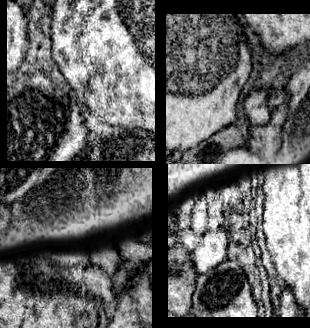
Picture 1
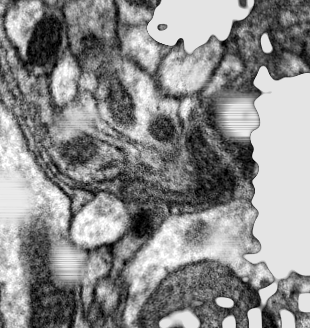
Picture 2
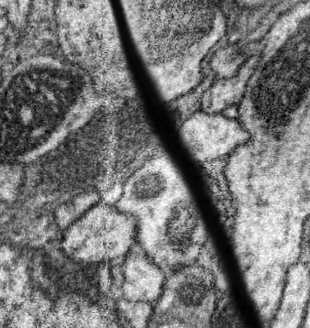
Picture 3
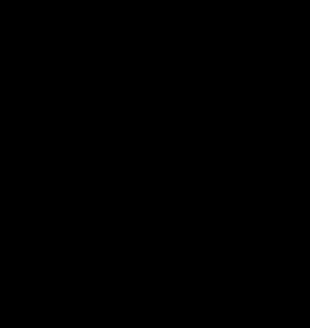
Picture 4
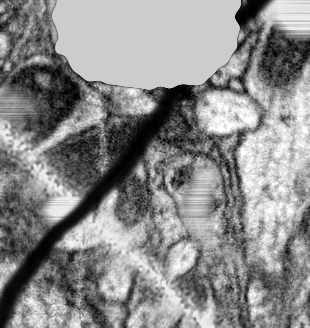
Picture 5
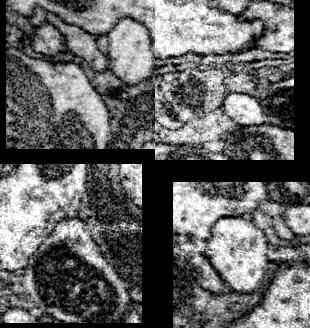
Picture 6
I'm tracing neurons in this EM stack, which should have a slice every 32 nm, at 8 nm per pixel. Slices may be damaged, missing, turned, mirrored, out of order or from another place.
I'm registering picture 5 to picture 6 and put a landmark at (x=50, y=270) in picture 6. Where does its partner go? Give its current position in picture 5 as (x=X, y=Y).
(x=50, y=81)

